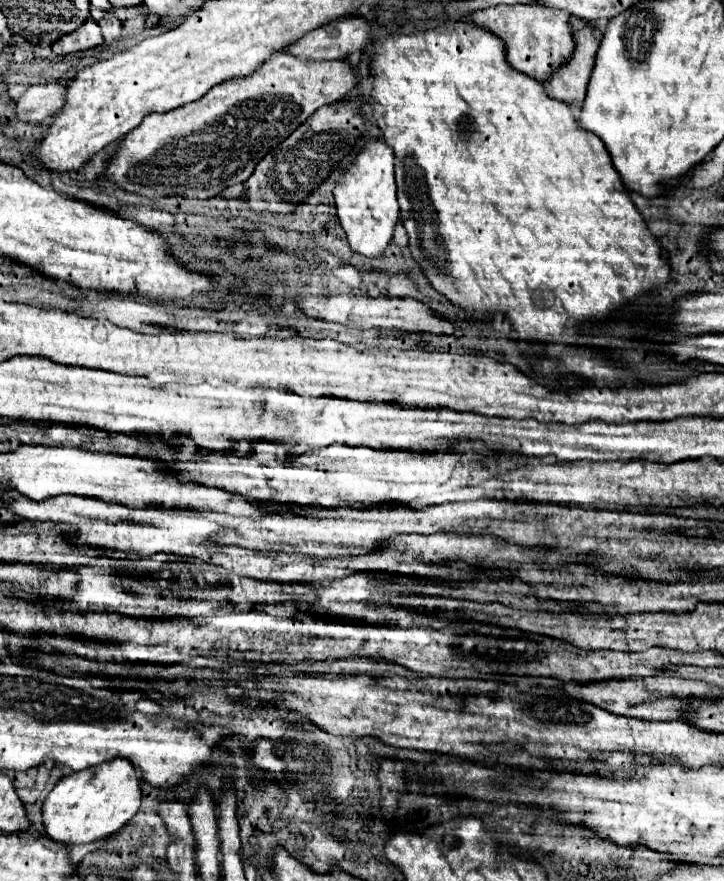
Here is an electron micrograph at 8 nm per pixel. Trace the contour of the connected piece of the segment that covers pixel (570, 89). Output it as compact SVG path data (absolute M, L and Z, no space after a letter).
M584 26L574 34L576 50L572 60L562 66L550 82L546 82L546 90L552 98L572 104L574 100L582 102L586 96L586 86L590 80L590 72L594 66L594 56L598 50L598 40L594 38L594 26Z

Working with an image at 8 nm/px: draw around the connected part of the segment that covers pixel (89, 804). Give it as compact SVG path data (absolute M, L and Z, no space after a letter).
M114 758L92 770L80 770L64 776L42 804L44 834L60 844L88 844L106 838L126 826L140 808L140 780L136 770L124 758Z

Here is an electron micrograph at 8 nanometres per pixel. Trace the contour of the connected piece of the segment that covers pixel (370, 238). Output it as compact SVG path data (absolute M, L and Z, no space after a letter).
M372 140L350 166L346 166L340 182L334 188L338 220L346 230L350 248L376 258L384 252L394 234L394 224L400 220L394 182L394 150L384 140Z

